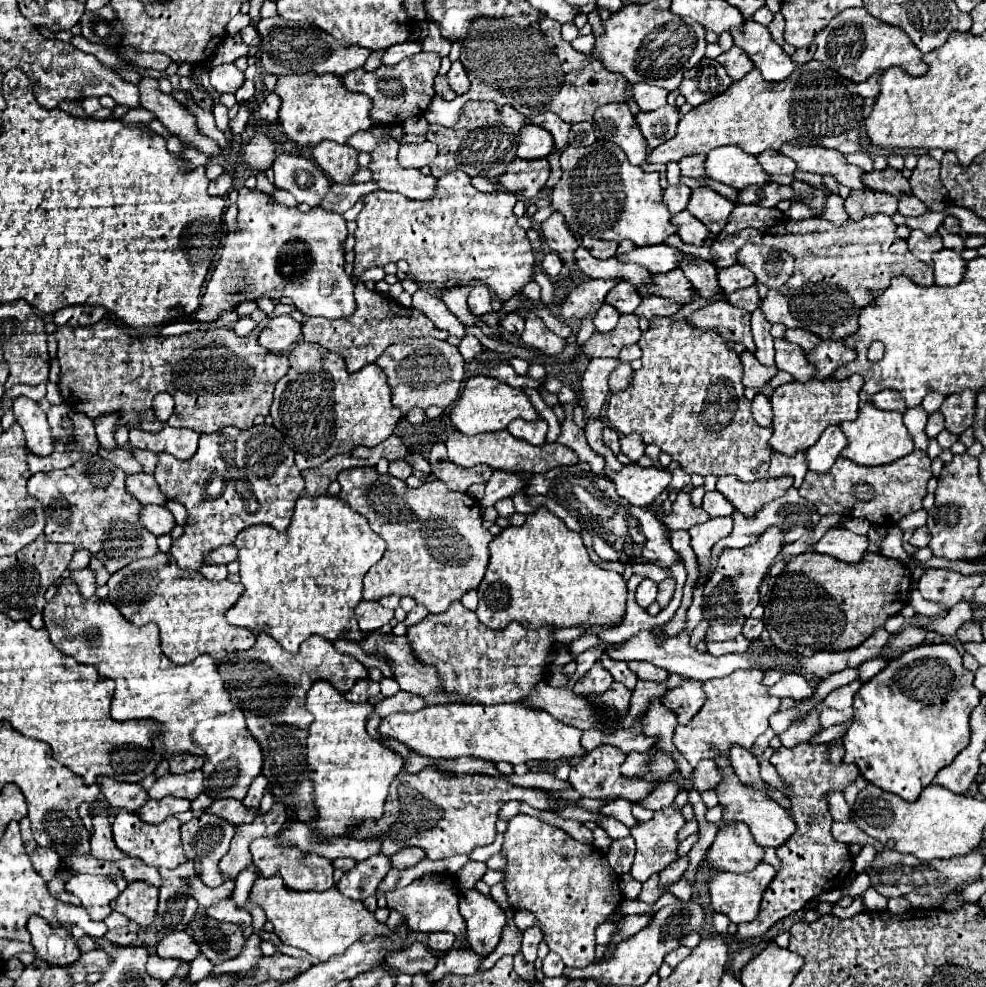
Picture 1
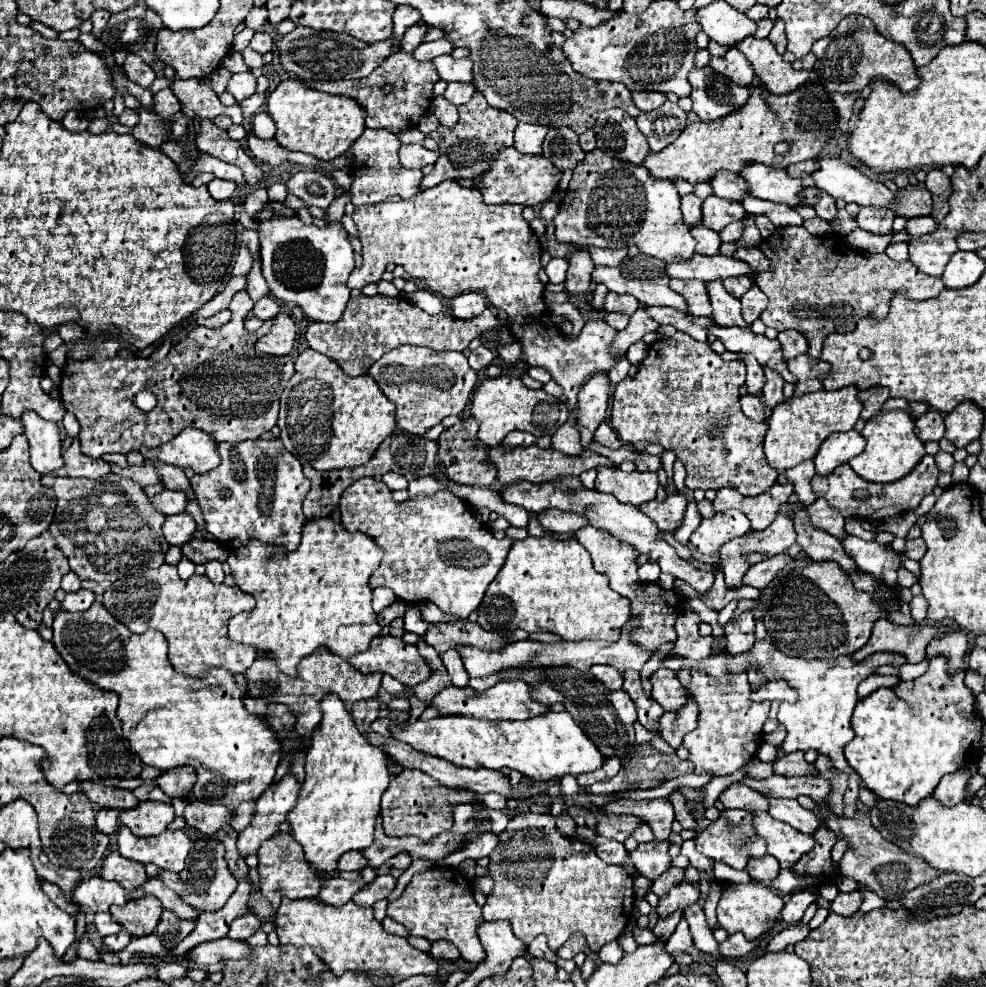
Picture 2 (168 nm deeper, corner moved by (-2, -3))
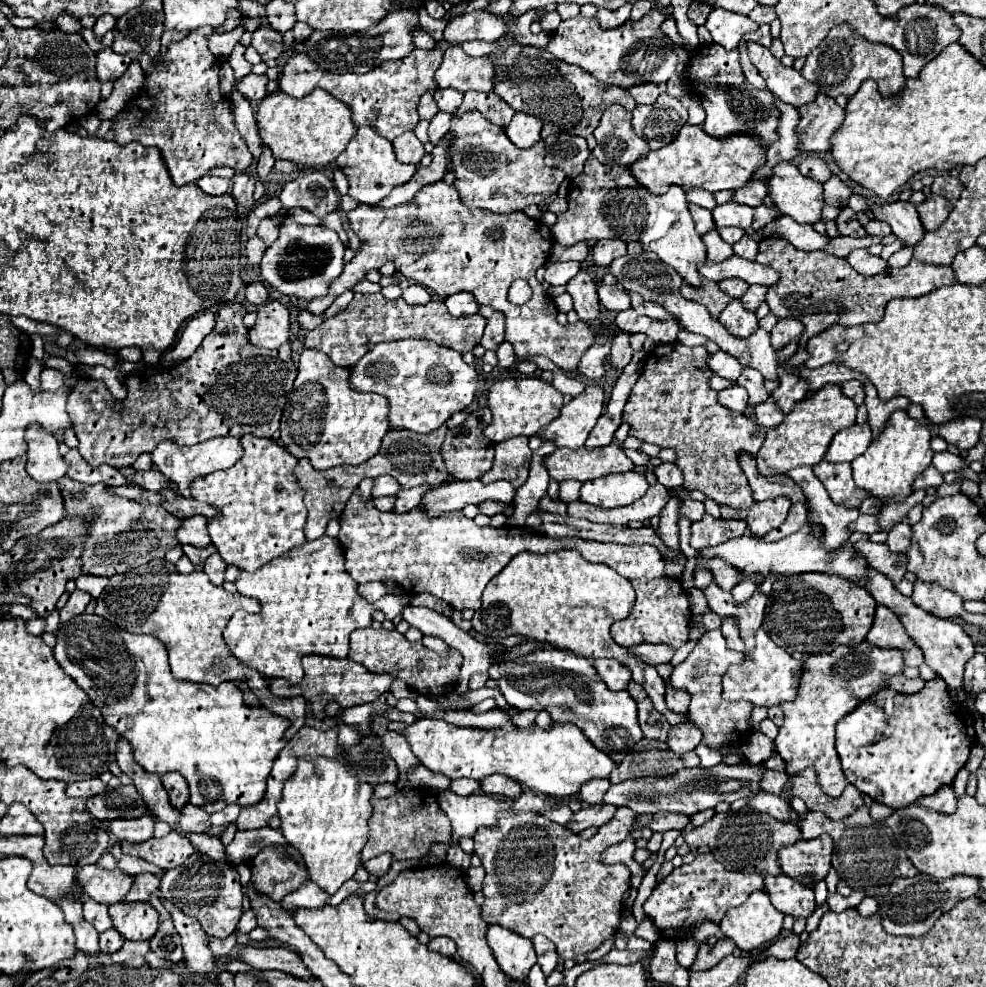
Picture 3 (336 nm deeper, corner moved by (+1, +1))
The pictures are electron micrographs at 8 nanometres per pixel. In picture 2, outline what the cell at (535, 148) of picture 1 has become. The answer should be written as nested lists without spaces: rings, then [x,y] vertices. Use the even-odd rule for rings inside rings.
[[[519,123],[517,129],[515,129],[515,143],[513,143],[513,147],[519,153],[539,155],[541,153],[541,145],[545,141],[545,135],[547,135],[547,127]]]

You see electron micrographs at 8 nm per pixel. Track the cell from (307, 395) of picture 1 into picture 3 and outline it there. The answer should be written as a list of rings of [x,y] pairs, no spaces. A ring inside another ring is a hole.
[[[306,349],[300,355],[300,367],[298,377],[294,381],[294,391],[288,395],[288,403],[282,413],[280,423],[280,439],[286,445],[286,449],[294,457],[306,457],[310,459],[314,469],[330,469],[336,465],[360,465],[374,457],[380,451],[382,437],[388,431],[388,399],[376,393],[356,393],[348,385],[348,369],[338,367],[330,361],[330,357],[322,351]]]

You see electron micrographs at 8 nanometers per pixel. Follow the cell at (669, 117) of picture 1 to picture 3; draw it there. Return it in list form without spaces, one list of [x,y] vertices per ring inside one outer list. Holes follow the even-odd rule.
[[[662,93],[652,105],[636,105],[632,115],[634,131],[650,145],[650,149],[672,143],[688,121],[686,107],[668,93]]]

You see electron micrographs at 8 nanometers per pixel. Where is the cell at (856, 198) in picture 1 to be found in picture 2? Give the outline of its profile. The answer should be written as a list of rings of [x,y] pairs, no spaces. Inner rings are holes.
[[[861,207],[855,221],[861,229],[871,231],[871,233],[887,233],[891,231],[895,213],[889,211],[881,211],[879,207]]]

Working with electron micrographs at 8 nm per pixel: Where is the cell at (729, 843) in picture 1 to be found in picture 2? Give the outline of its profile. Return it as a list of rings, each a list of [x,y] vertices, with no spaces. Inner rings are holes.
[[[765,855],[761,859],[757,857],[751,857],[749,863],[747,863],[747,873],[751,875],[751,879],[757,879],[757,881],[771,881],[777,877],[779,873],[779,863],[775,857],[771,855]]]

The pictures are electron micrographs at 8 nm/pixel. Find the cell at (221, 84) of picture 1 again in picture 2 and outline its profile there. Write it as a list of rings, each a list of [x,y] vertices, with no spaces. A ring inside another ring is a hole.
[[[251,71],[247,73],[233,73],[229,83],[227,83],[227,91],[237,99],[237,101],[243,101],[247,97],[251,97],[255,93],[255,75]]]

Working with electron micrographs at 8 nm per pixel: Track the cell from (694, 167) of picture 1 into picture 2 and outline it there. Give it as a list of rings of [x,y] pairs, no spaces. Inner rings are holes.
[[[719,171],[709,181],[709,185],[713,187],[713,195],[729,199],[729,201],[739,201],[747,193],[745,181],[739,175],[731,173],[731,171]]]

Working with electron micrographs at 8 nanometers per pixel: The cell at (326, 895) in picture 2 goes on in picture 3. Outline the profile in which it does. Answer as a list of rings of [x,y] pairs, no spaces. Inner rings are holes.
[[[312,881],[302,883],[302,887],[298,887],[298,891],[292,891],[290,895],[286,895],[280,905],[284,911],[288,911],[290,915],[296,909],[312,909],[312,907],[324,907],[326,905],[328,895]]]

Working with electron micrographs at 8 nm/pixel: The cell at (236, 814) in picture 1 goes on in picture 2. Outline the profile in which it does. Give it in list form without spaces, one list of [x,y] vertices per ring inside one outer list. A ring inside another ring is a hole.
[[[193,801],[183,813],[189,827],[201,831],[203,835],[213,837],[223,825],[233,823],[233,811],[221,805],[209,805],[203,801]]]

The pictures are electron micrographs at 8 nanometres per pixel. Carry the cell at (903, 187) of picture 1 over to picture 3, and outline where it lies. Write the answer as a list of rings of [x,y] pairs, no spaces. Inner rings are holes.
[[[934,195],[934,197],[928,197],[924,203],[918,205],[918,213],[920,213],[920,221],[924,225],[926,231],[936,231],[950,215],[952,211],[952,203],[948,203],[948,199],[940,197],[940,195]]]

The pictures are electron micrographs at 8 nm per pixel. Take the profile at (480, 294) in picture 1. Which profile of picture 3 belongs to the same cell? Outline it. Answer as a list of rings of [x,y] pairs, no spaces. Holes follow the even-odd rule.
[[[454,293],[454,295],[450,295],[444,303],[446,303],[450,315],[454,315],[454,317],[474,315],[474,313],[478,311],[478,303],[476,303],[476,299],[470,297],[468,293]]]

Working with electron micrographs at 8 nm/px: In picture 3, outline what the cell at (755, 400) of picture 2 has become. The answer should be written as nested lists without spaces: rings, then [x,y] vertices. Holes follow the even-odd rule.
[[[732,385],[728,389],[722,389],[718,393],[718,403],[722,403],[724,407],[732,409],[732,411],[738,411],[742,413],[746,409],[746,403],[748,403],[748,395],[746,391],[740,387],[740,385]]]

